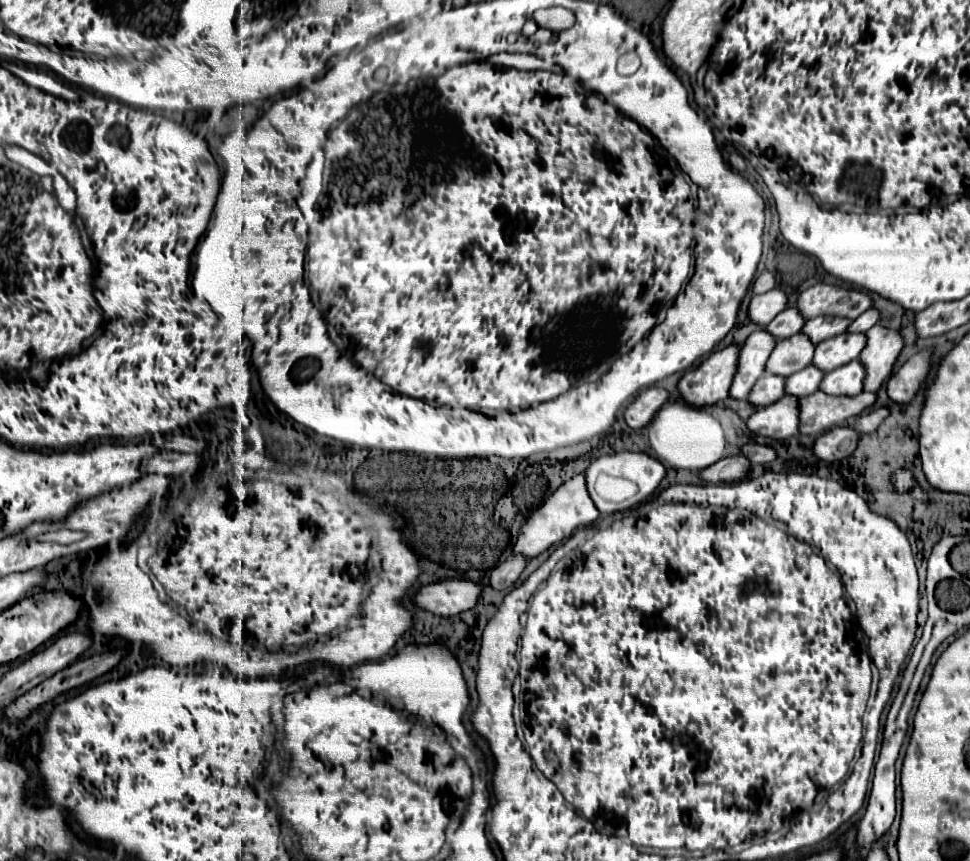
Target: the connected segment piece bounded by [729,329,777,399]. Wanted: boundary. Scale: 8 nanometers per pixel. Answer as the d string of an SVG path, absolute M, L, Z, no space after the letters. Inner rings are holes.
M757 329L747 337L747 341L741 345L741 355L737 359L739 365L729 389L729 397L747 399L755 381L765 373L765 361L769 359L775 343L777 339L763 329Z

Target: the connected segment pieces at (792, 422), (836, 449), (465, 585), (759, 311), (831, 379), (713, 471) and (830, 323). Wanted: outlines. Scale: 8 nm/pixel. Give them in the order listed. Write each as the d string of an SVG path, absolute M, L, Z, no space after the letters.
M785 395L773 405L767 405L763 409L757 409L749 419L747 419L747 429L753 431L759 437L767 439L789 439L797 435L799 427L799 407L797 407L797 397Z
M837 427L817 437L817 441L813 443L813 455L819 461L835 463L849 457L855 451L857 441L859 441L859 435L851 427Z
M451 579L421 587L417 593L417 607L423 607L437 615L457 615L477 605L479 587L465 579Z
M775 287L763 295L753 295L747 307L747 317L755 325L767 325L787 307L787 297L781 287Z
M851 361L843 367L833 369L831 373L825 373L821 379L819 391L829 393L829 395L857 395L861 393L861 383L863 383L865 371L859 361Z
M735 455L735 457L725 457L715 465L703 469L699 477L707 483L731 483L747 477L749 469L751 469L751 463L743 455Z
M817 317L817 319L809 319L805 323L805 329L801 329L801 331L807 333L807 337L813 339L813 343L817 345L825 339L845 333L849 323L851 323L849 319L841 319L841 317Z

